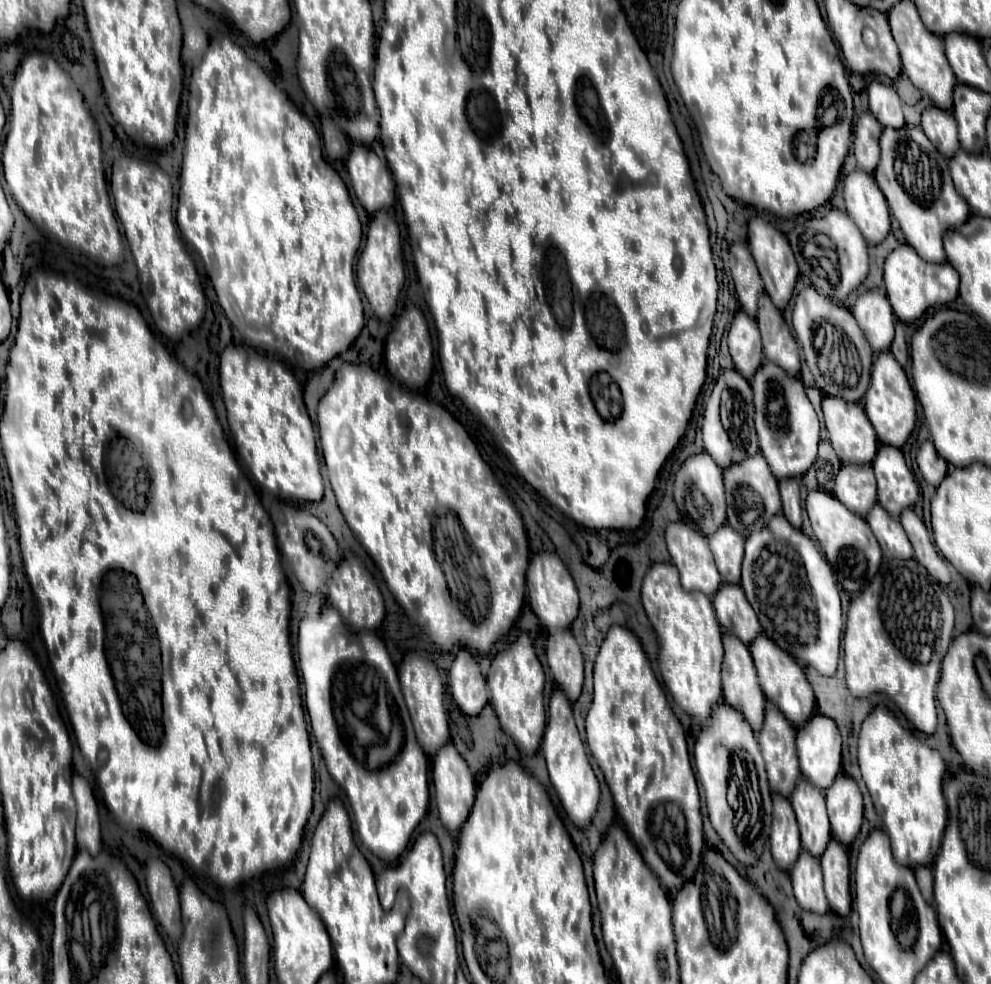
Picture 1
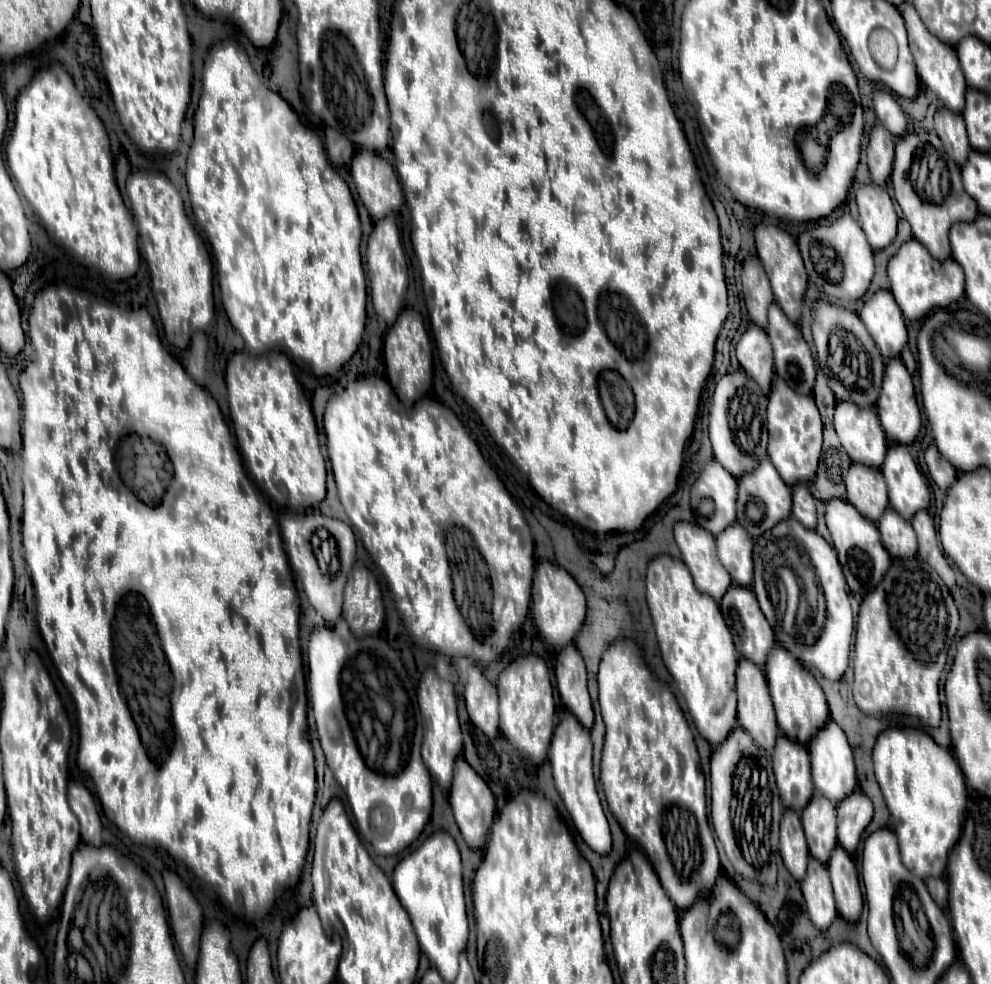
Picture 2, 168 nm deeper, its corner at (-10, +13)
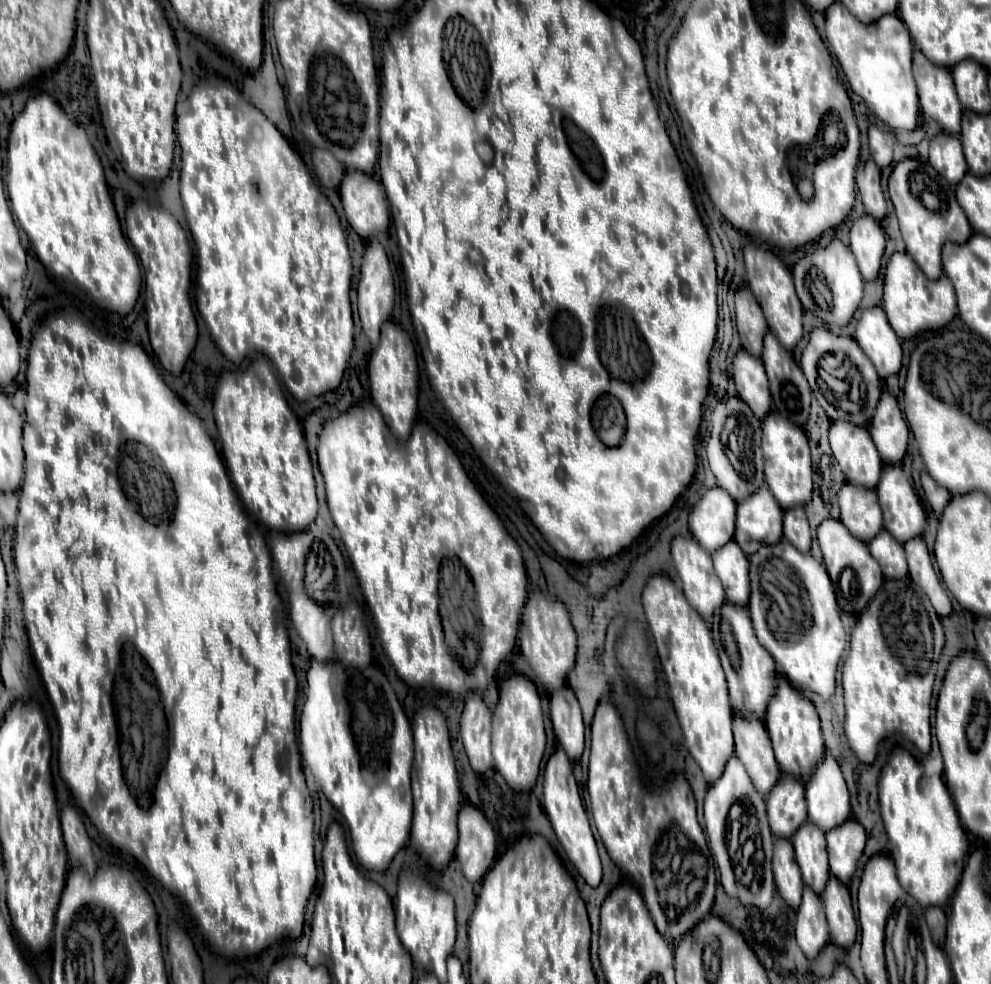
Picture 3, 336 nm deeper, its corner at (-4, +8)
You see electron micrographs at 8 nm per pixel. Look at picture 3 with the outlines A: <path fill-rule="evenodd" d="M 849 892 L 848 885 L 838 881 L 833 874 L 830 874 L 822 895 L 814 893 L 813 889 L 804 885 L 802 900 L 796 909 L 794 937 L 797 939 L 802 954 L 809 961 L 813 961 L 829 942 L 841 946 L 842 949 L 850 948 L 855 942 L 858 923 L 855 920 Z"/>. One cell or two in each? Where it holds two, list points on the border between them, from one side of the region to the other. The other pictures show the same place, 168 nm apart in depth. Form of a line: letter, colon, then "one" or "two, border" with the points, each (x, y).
A: two, border (822, 895), (821, 900), (831, 941)

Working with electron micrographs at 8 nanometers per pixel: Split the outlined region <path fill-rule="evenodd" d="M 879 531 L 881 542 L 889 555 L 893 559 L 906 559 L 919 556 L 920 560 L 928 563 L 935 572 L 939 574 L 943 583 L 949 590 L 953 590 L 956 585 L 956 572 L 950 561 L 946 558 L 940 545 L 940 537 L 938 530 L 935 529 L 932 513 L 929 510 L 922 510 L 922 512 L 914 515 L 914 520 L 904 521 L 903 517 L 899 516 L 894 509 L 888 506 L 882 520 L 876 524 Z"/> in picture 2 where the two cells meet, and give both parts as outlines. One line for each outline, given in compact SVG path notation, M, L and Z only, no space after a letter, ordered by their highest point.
M890 506L876 526L881 542L891 558L906 559L917 556L918 541L911 522L904 521Z
M922 510L922 512L916 513L914 520L910 522L917 536L917 556L939 574L949 590L953 590L956 585L955 568L946 558L940 545L940 537L938 530L935 529L931 511Z

